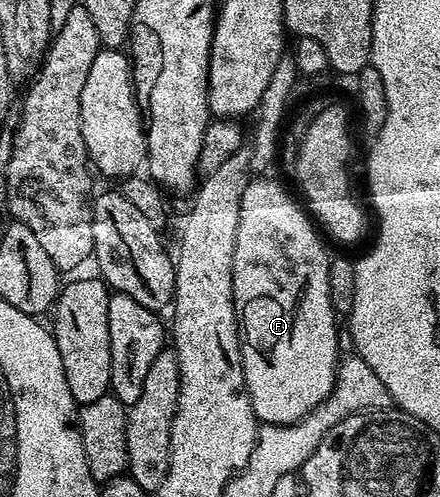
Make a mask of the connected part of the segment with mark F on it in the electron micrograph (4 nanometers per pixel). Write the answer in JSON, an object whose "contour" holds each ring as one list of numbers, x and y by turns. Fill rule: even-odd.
{"contour":[[268,176,249,177,242,192,238,240,234,240,232,257,232,295,236,323,240,325,244,379,256,417,269,426,289,426,301,422,309,412,318,408,318,404,322,404,322,400,326,400,326,396,330,396,342,351,336,339,338,315,330,304,330,253,320,239,321,231,299,201,296,203,274,179,264,177]]}

